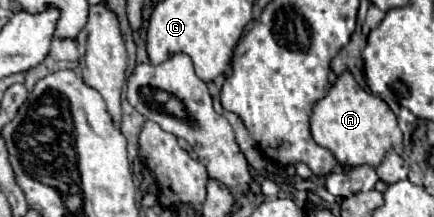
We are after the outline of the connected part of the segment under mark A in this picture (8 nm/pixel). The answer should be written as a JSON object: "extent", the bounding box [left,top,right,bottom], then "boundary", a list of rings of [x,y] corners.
{"extent":[310,72,402,168],"boundary":[[[350,72],[338,76],[328,94],[314,104],[310,114],[310,130],[316,144],[326,148],[342,166],[368,164],[376,168],[382,164],[388,148],[402,142],[396,114],[382,98],[362,90]]]}

